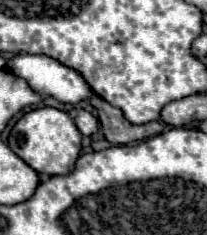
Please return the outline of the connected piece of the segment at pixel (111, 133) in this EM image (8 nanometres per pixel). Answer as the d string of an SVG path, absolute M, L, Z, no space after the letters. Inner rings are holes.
M90 96L90 104L96 108L98 120L102 124L102 132L110 144L130 144L136 140L156 136L164 130L162 122L148 122L142 126L128 122L118 108L110 106L100 96Z

